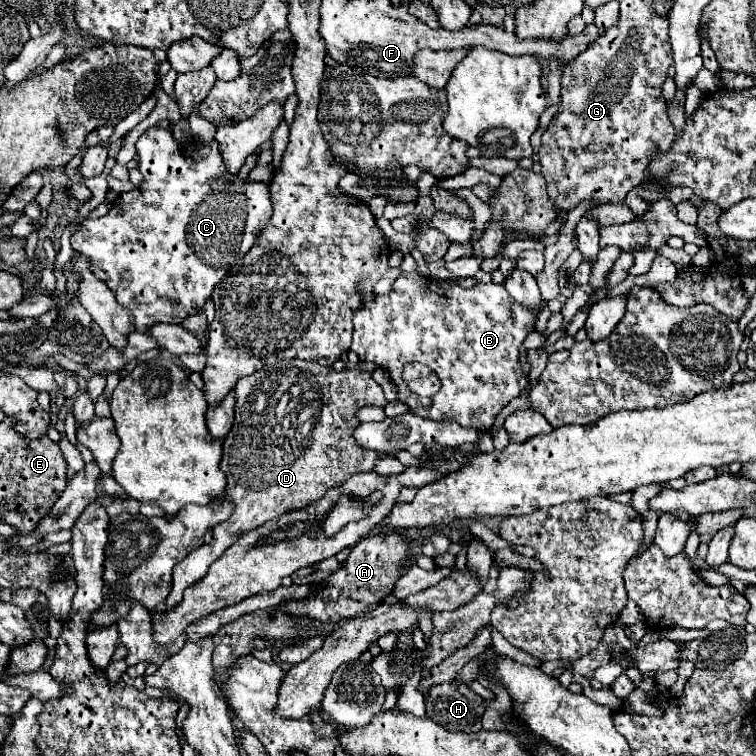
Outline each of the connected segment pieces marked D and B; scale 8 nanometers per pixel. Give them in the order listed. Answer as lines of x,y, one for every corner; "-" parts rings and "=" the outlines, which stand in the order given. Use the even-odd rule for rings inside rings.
294,359
294,361
278,361
274,365
268,365
264,369
258,369
256,373
242,377
238,385
234,387
234,425
224,439
224,453
220,461
220,469
226,473
226,489
220,495
220,499
228,499
234,507
232,517
218,523
212,531
212,541
208,545
202,545
200,549
194,549
186,559
182,559
174,567
174,581
172,591
166,599
166,607
174,607
182,599
182,591
202,579
208,573
208,567
230,547
234,541
238,541
240,533
248,533
260,525
264,525
270,519
278,519
280,515
302,509
310,505
312,501
318,501
326,495
328,489
334,489
346,481
346,477
352,477
354,473
366,473
372,471
376,459
382,453
374,453
370,449
360,447
352,433
358,427
356,411
364,405
376,405
386,407
386,397
382,387
372,379
368,371
362,369
344,369
336,371
334,367
322,367
314,361
=
402,273
394,281
390,293
378,295
374,301
366,301
354,315
352,351
356,351
362,361
372,361
388,371
398,389
398,401
406,403
412,413
432,421
454,421
462,427
488,431
496,415
528,387
528,375
522,373
518,357
524,339
534,331
534,321
534,313
516,303
504,285
490,281
476,283
474,287
462,287
460,283
440,281
420,273
-
414,361
430,367
440,377
442,387
434,397
418,397
402,381
402,367

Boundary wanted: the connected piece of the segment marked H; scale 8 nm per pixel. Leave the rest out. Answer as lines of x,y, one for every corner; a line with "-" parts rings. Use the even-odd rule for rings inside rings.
450,681
434,685
426,695
426,717
446,727
448,731
462,733
480,731
482,713
484,699
476,695
466,683

